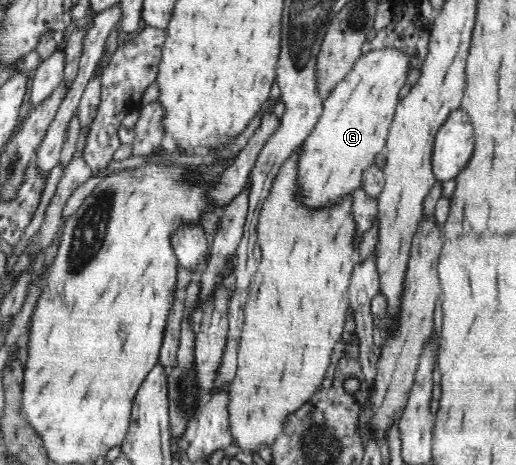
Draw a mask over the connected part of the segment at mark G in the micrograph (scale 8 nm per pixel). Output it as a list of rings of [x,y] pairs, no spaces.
[[[400,48],[375,49],[361,55],[354,68],[334,87],[330,97],[323,101],[323,112],[310,136],[300,147],[298,157],[299,199],[303,207],[330,208],[342,201],[342,196],[351,196],[361,188],[363,173],[370,166],[378,152],[385,151],[387,138],[395,110],[399,105],[399,93],[407,84],[410,58]]]

